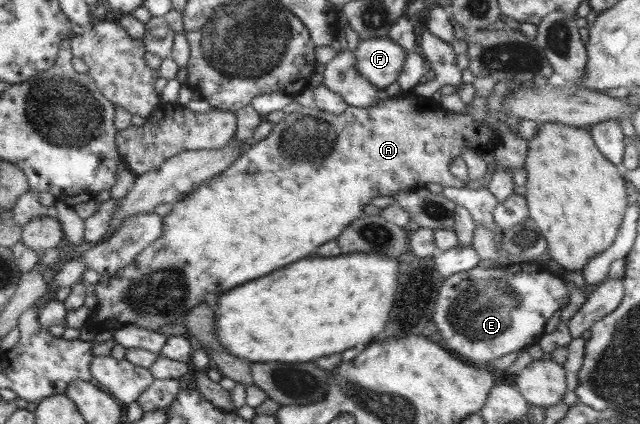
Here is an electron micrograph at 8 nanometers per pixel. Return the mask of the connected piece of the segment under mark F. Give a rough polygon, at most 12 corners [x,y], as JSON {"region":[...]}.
{"region":[[388,35],[360,40],[355,66],[384,89],[407,53]]}

